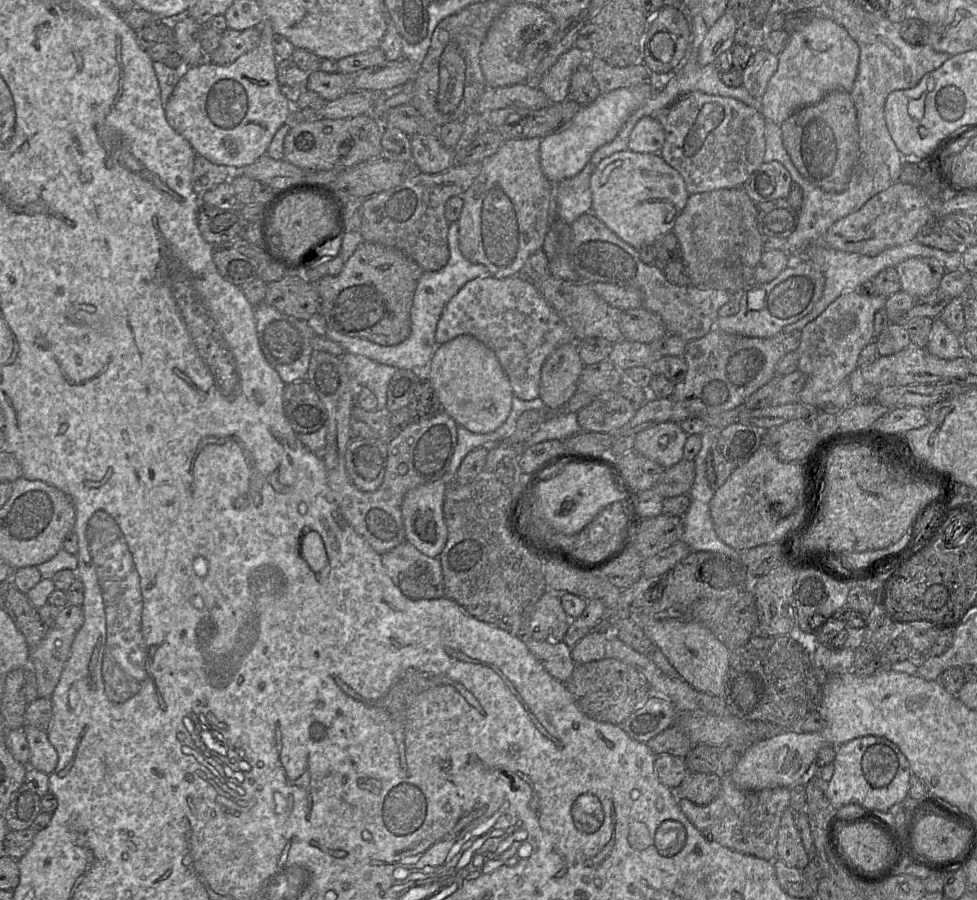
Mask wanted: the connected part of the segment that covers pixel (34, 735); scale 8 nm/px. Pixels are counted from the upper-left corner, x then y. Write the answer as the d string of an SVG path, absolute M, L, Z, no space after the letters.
M26 726L22 730L30 748L30 768L50 775L57 766L58 754L50 743L47 732Z

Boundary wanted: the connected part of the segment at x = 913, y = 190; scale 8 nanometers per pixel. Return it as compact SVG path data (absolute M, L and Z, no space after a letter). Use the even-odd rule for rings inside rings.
M897 182L874 195L859 210L836 221L828 229L824 237L824 244L835 250L876 256L886 249L913 241L918 230L933 219L932 201L933 198L922 189Z

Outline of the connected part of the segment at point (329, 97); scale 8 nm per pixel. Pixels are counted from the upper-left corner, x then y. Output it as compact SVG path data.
M317 70L309 73L307 90L319 94L329 102L353 90L353 81L354 74L326 73Z

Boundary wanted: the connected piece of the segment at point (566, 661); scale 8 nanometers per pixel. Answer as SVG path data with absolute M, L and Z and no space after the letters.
M526 634L516 635L521 638L531 654L544 669L556 680L566 683L571 677L575 663L571 657L571 648L564 642L546 643L536 641Z

